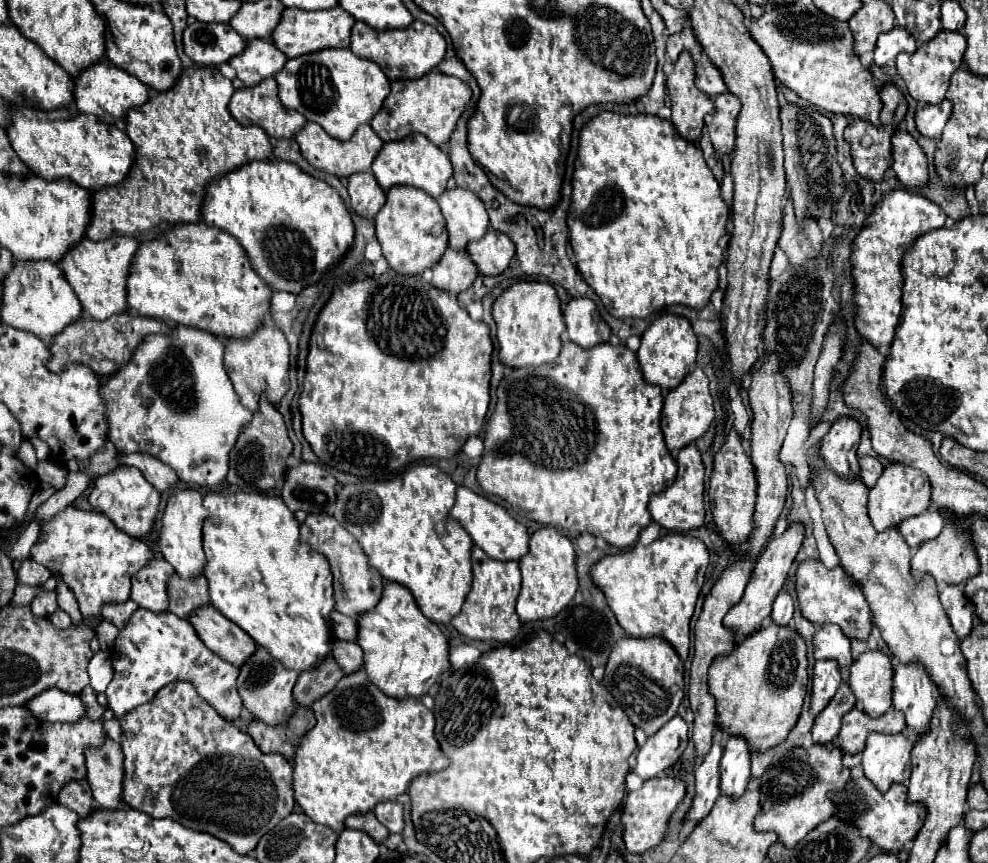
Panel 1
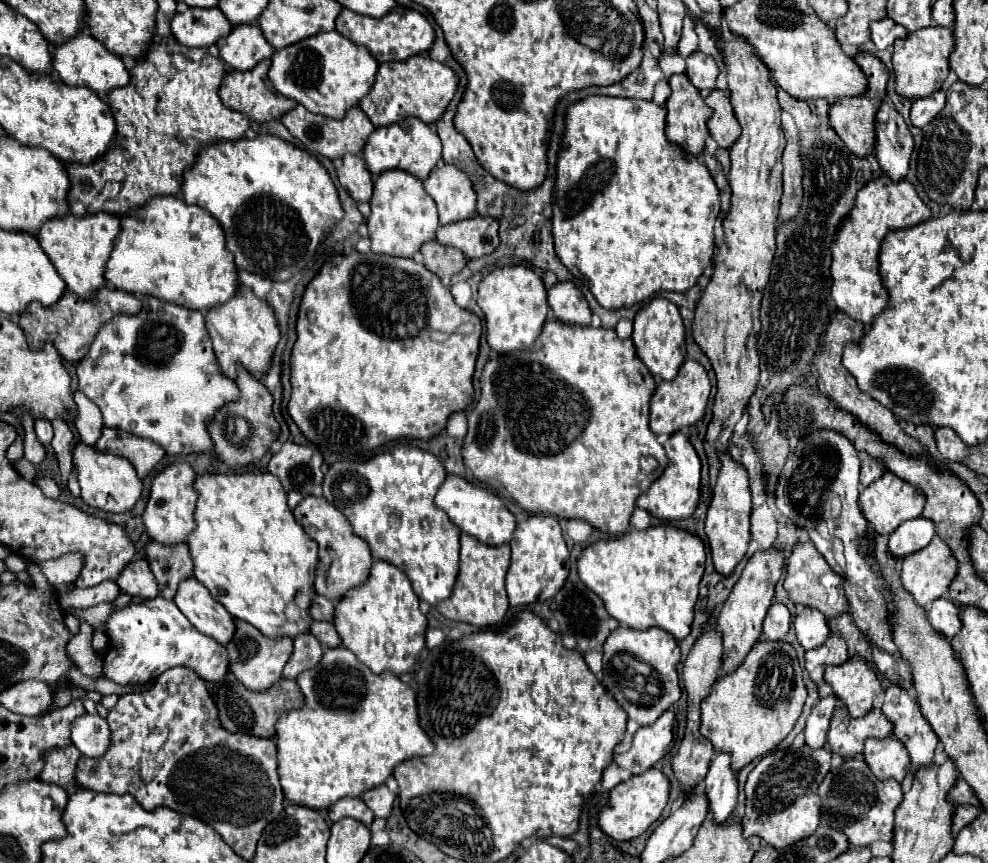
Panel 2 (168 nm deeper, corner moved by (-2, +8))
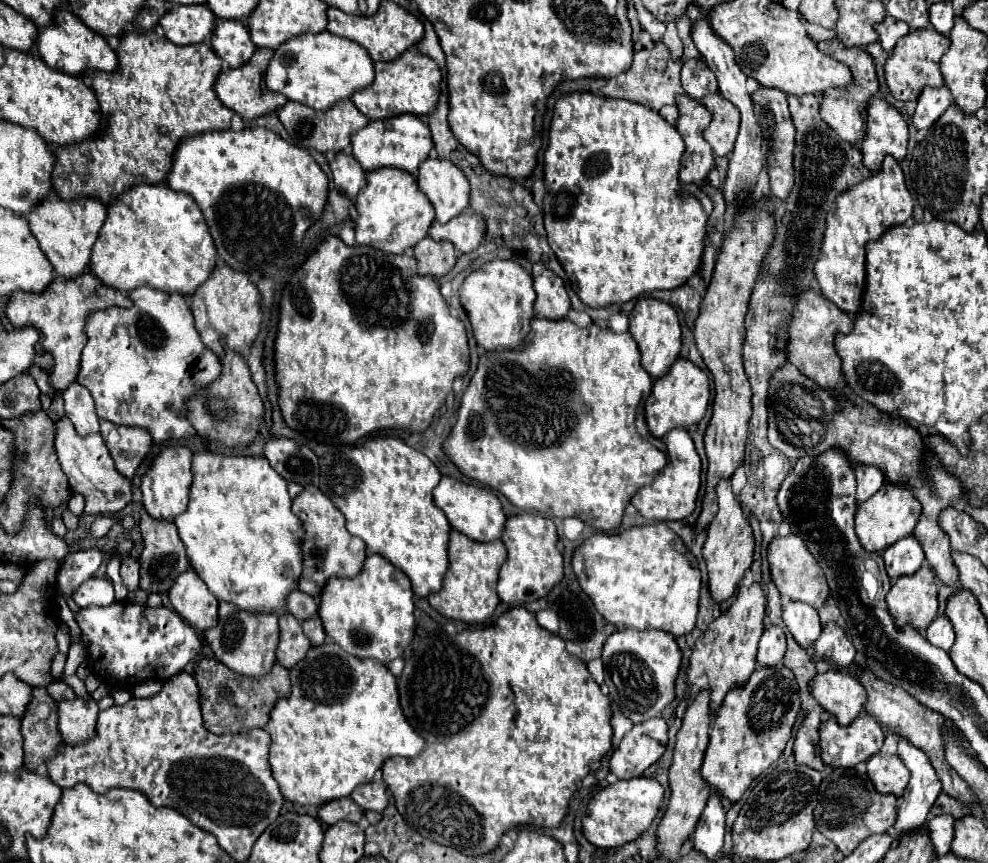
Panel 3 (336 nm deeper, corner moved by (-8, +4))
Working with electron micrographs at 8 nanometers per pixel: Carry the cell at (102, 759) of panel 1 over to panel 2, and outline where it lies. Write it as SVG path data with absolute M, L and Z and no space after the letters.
M86 713L72 727L72 745L86 757L102 757L110 747L110 735L106 719Z

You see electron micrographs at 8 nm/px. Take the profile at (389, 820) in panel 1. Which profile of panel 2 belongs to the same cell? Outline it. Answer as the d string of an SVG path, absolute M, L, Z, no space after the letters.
M382 785L382 787L376 787L376 789L366 791L362 795L362 801L374 811L376 817L388 819L392 815L392 805L396 801L396 793L392 793L386 785Z

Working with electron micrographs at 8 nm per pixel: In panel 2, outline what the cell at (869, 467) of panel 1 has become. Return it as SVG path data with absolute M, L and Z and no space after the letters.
M862 459L862 471L860 471L860 483L866 487L870 485L874 479L878 479L884 473L884 463L876 463L876 459Z

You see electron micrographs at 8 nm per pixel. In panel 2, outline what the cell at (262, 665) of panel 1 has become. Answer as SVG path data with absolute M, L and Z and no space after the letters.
M236 619L236 635L226 651L230 657L230 671L244 687L252 691L268 691L268 687L284 677L282 671L292 655L292 639L270 639L260 635L260 631L256 631L250 623L240 623L240 619Z

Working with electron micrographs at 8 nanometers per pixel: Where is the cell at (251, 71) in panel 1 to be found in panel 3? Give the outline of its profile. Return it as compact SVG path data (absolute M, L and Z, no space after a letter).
M218 19L210 35L210 45L214 53L226 61L230 67L240 67L248 63L256 47L250 41L248 27L242 21Z

